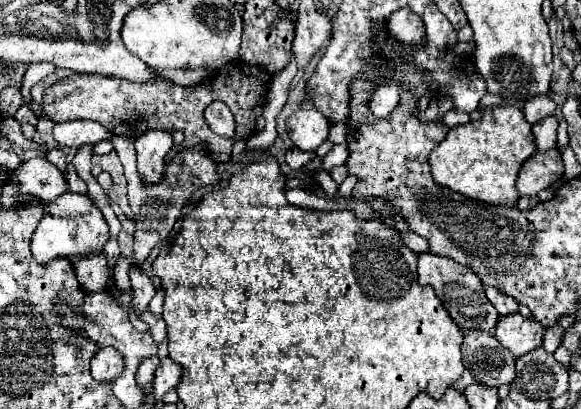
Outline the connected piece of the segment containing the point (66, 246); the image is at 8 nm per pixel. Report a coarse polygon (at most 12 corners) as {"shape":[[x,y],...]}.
{"shape":[[71,190],[39,204],[31,238],[39,264],[101,252],[109,226],[97,206]]}

